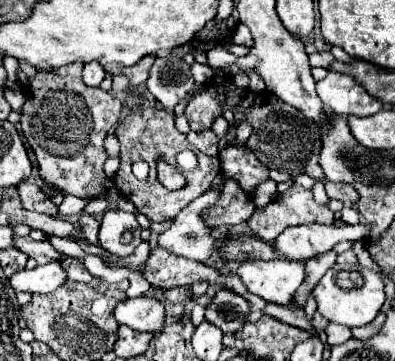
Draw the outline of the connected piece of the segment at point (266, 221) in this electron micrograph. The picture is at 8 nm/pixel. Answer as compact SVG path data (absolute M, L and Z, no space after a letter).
M295 184L291 190L277 194L265 208L255 208L247 220L249 228L263 242L273 242L287 226L301 224L333 224L333 212L327 206L319 206L311 190Z

